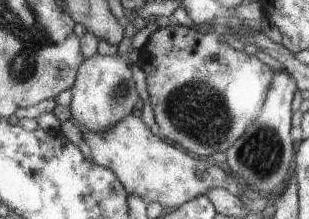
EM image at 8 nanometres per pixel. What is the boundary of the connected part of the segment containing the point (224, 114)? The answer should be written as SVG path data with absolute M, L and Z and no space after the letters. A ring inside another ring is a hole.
M171 21L167 27L146 35L145 42L137 49L140 54L138 65L146 76L149 104L159 131L171 142L199 157L226 152L261 114L275 70L261 62L261 58L235 50L225 40L221 40L217 33L197 32L193 27Z

